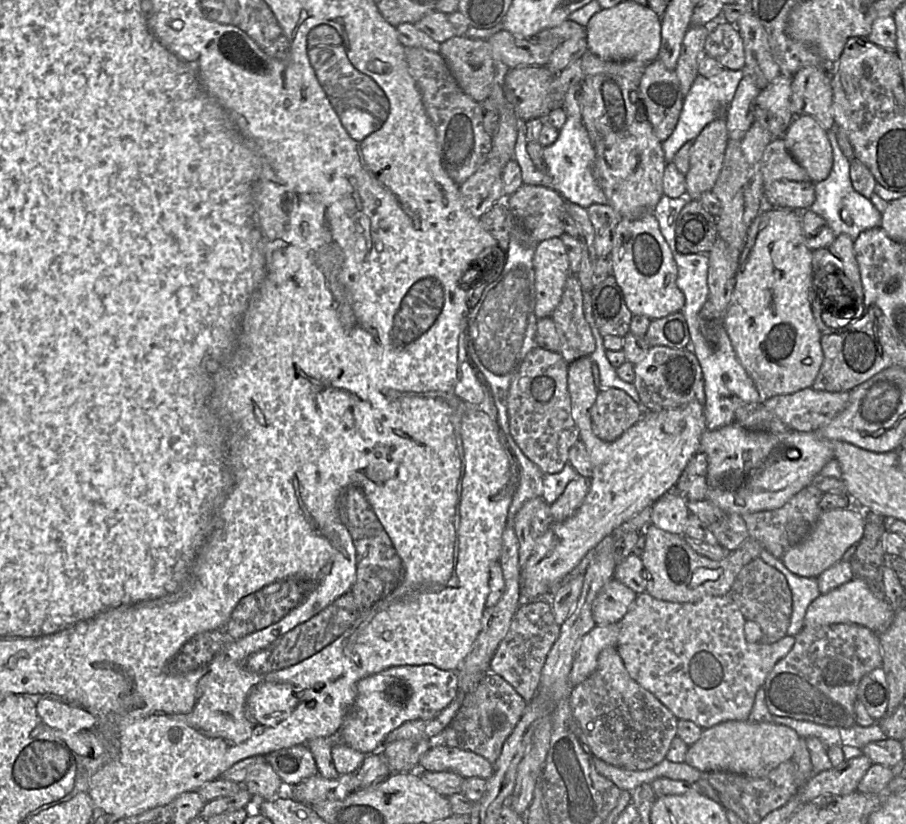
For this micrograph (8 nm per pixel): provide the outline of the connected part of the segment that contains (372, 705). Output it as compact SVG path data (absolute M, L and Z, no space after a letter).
M431 664L396 666L364 677L357 683L357 696L336 737L365 755L379 751L390 732L406 722L434 718L456 697L457 671L441 670Z

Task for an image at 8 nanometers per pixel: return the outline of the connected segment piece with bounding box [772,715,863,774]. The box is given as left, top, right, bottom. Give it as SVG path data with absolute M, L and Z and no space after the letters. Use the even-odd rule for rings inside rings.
M772 715L772 722L787 726L793 729L800 738L806 739L813 774L818 774L833 767L827 755L827 748L831 745L841 746L845 760L849 760L863 754L860 748L843 745L840 737L840 731L836 727L828 727L808 721L776 715Z

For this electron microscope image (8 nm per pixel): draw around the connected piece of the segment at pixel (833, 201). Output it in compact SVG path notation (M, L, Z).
M836 129L828 130L827 136L832 148L833 164L826 179L814 183L815 200L809 210L823 218L836 236L846 234L854 241L861 232L880 227L881 213L870 199L853 189L849 176L851 161L844 156L839 147Z

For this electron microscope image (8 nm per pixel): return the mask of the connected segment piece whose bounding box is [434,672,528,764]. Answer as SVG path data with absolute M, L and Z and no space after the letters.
M492 672L487 673L434 743L474 752L493 764L500 756L503 744L523 715L527 703L501 676Z

